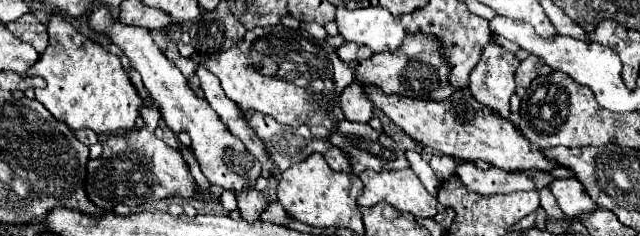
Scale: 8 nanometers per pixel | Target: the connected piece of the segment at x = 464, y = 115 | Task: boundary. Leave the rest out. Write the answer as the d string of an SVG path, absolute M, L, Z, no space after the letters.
M363 85L363 91L367 99L381 109L397 127L401 127L411 139L417 143L423 143L435 151L441 151L451 157L461 157L465 161L487 161L499 169L505 171L551 171L555 161L547 161L539 149L535 149L521 133L515 131L509 119L499 117L493 109L485 107L483 103L475 101L475 97L469 93L469 89L461 89L455 95L451 95L447 101L423 101L423 99L411 99L403 95L385 95L375 85Z

